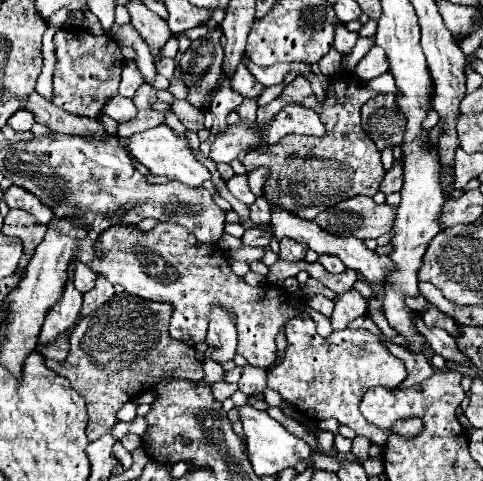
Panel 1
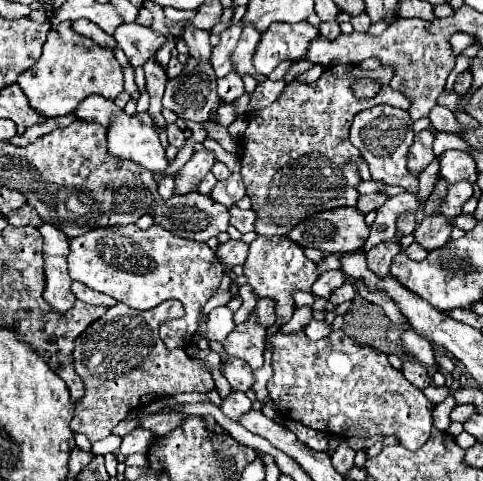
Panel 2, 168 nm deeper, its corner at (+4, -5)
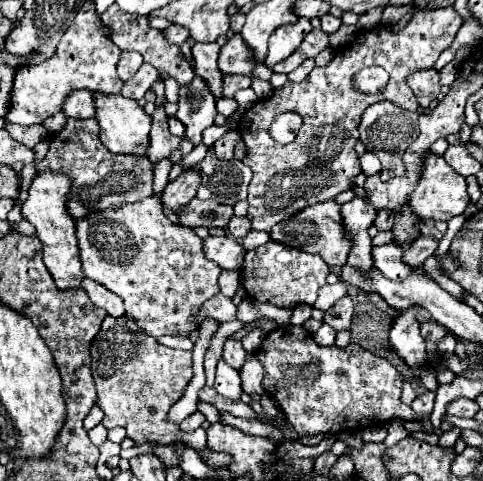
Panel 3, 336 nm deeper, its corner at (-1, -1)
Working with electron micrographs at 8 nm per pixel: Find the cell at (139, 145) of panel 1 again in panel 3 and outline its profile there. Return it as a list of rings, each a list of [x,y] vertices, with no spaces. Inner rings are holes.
[[[94,91],[94,107],[96,115],[94,119],[100,125],[100,141],[106,149],[112,153],[138,153],[144,155],[148,149],[148,133],[152,127],[152,117],[144,113],[144,109],[138,105],[138,101],[122,97],[122,95],[110,95],[110,93],[98,93]]]

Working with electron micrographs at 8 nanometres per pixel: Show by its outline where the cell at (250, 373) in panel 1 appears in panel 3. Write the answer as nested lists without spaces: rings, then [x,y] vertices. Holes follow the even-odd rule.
[[[228,337],[226,345],[224,345],[224,355],[222,355],[224,361],[228,361],[228,365],[232,365],[234,369],[242,369],[244,361],[246,361],[246,351],[242,347],[242,341],[236,339],[236,337]]]

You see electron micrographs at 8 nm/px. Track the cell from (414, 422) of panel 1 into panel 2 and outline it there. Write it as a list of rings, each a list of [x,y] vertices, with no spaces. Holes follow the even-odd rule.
[[[299,329],[289,335],[277,333],[269,343],[273,345],[273,377],[267,391],[283,417],[343,439],[395,435],[409,451],[417,451],[429,439],[431,401],[399,369],[391,367],[385,353],[357,343],[343,331],[311,341]]]

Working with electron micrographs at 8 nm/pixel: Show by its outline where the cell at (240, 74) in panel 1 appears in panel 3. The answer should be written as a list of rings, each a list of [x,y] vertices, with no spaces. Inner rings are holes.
[[[224,75],[224,97],[234,97],[238,89],[250,87],[250,77],[246,75]]]

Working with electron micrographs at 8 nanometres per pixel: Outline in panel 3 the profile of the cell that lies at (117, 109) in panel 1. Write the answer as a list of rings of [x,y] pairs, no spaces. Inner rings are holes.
[[[88,89],[72,91],[62,103],[62,111],[72,119],[90,119],[90,117],[94,117],[96,111],[92,109],[92,91],[88,91]]]

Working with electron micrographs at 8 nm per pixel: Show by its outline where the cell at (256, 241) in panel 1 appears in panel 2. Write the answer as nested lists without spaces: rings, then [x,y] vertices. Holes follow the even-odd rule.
[[[227,241],[227,243],[221,243],[217,247],[217,257],[223,265],[227,267],[235,267],[235,265],[243,265],[243,261],[247,259],[247,253],[249,253],[249,245],[243,243],[243,241]]]

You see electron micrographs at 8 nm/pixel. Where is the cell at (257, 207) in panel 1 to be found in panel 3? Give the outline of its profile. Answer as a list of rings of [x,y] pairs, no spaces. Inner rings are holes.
[[[232,217],[228,223],[228,233],[236,239],[244,239],[246,233],[250,231],[250,221],[248,217]]]

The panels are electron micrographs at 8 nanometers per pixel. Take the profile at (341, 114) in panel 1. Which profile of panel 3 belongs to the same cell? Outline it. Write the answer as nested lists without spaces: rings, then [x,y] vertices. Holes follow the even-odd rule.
[[[444,7],[420,9],[398,33],[390,31],[386,25],[362,29],[326,67],[314,67],[300,83],[288,81],[246,111],[238,131],[246,145],[246,157],[242,161],[254,171],[248,189],[248,219],[252,229],[268,231],[272,225],[284,221],[284,217],[292,217],[292,213],[304,209],[304,205],[330,201],[338,193],[350,189],[354,177],[362,171],[354,145],[358,141],[358,125],[364,109],[381,101],[392,101],[406,111],[416,111],[418,101],[412,89],[408,89],[408,75],[432,69],[440,53],[452,45],[462,23],[454,7]],[[368,65],[380,65],[390,75],[388,85],[376,95],[366,95],[354,87],[354,77]],[[284,109],[296,109],[304,119],[298,137],[290,145],[274,143],[268,133],[270,121]]]

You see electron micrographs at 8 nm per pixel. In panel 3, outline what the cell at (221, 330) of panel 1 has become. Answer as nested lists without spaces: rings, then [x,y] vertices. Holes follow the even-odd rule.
[[[218,293],[200,307],[200,311],[196,313],[196,323],[200,325],[204,319],[216,319],[220,323],[222,321],[232,321],[234,315],[236,315],[236,305],[232,303],[232,299]]]

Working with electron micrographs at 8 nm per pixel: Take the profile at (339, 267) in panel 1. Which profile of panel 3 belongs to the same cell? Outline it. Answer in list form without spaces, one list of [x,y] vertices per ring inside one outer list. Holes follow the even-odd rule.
[[[338,281],[334,285],[324,285],[320,289],[320,293],[318,293],[318,299],[316,299],[314,307],[320,309],[320,311],[326,311],[326,309],[330,309],[344,295],[348,295],[348,293],[346,293],[346,285],[342,281]]]

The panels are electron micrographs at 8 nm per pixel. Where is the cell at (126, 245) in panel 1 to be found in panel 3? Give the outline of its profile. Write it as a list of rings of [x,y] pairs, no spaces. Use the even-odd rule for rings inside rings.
[[[154,195],[146,197],[144,201],[126,203],[122,207],[108,207],[104,211],[82,217],[76,221],[76,237],[84,275],[120,295],[124,299],[126,315],[134,319],[144,333],[156,339],[162,335],[188,337],[188,333],[196,329],[196,323],[192,321],[196,309],[200,309],[208,297],[214,297],[220,291],[218,277],[222,269],[204,257],[202,239],[190,227],[170,223],[162,211],[160,199]]]

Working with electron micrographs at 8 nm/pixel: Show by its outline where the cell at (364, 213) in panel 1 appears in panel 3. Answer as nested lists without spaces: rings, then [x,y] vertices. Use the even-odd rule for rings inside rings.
[[[324,201],[320,205],[308,205],[286,221],[276,223],[268,231],[272,241],[278,241],[286,247],[294,247],[306,253],[320,255],[330,267],[342,267],[348,255],[348,241],[344,241],[344,225],[340,225],[340,205],[334,201]]]

